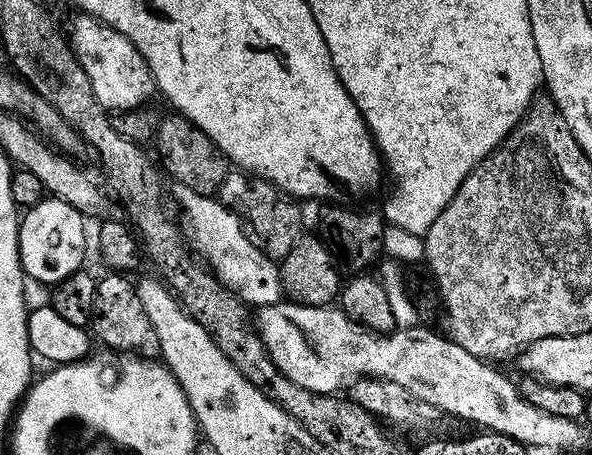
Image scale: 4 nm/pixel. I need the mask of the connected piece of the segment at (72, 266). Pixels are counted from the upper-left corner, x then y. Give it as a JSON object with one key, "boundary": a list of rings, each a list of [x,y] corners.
{"boundary":[[[45,196],[35,206],[26,207],[19,219],[19,260],[24,275],[35,282],[54,284],[65,280],[83,263],[83,245],[87,242],[87,230],[83,227],[84,215],[73,204],[54,196]]]}

